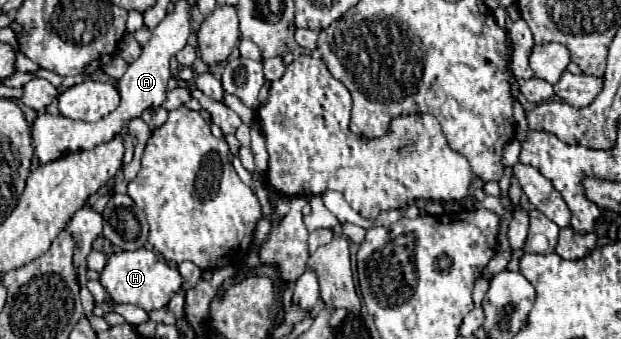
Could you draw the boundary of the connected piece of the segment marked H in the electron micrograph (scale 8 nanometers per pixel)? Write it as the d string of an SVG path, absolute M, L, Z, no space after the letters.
M139 248L133 252L119 252L113 254L101 272L101 284L107 288L109 296L117 304L135 304L143 308L145 312L159 310L169 304L171 296L181 290L183 278L177 268L171 268L161 256L157 256L153 250Z

